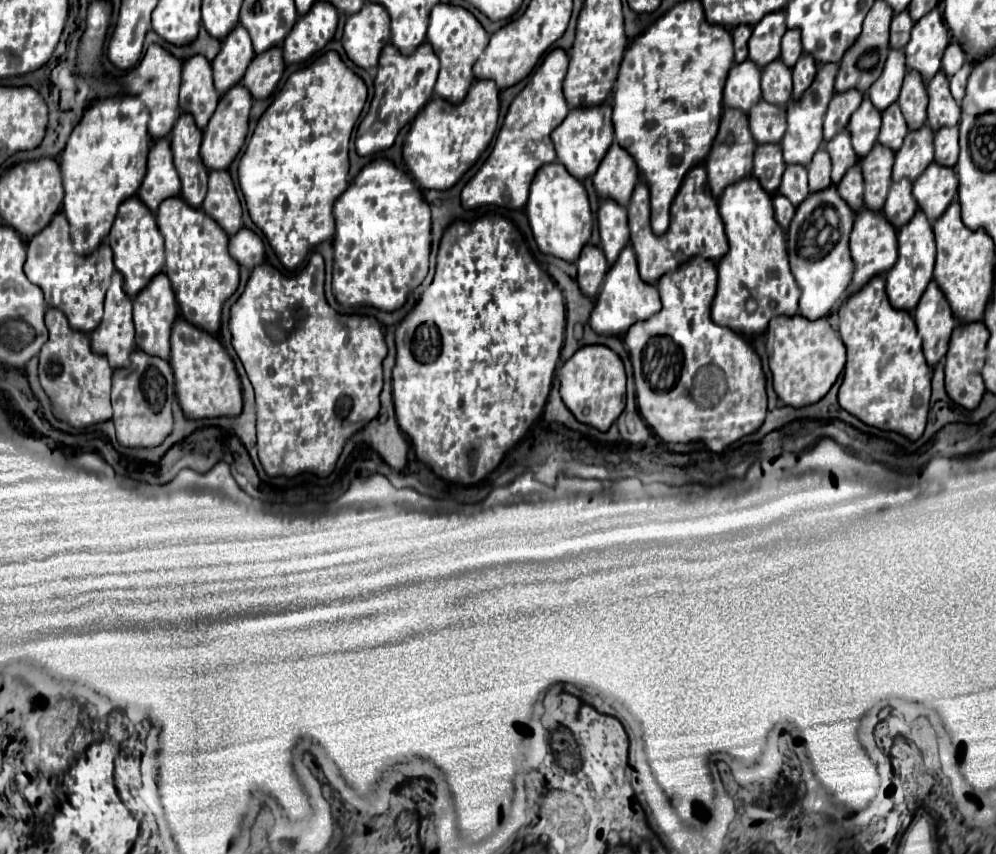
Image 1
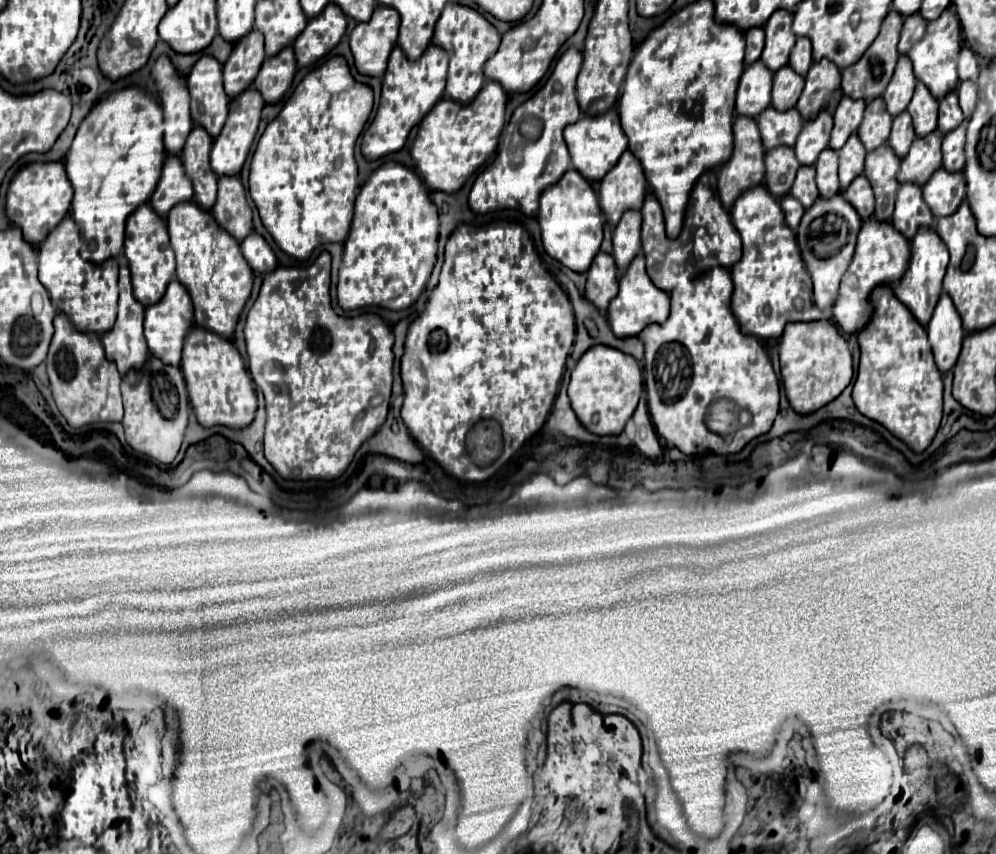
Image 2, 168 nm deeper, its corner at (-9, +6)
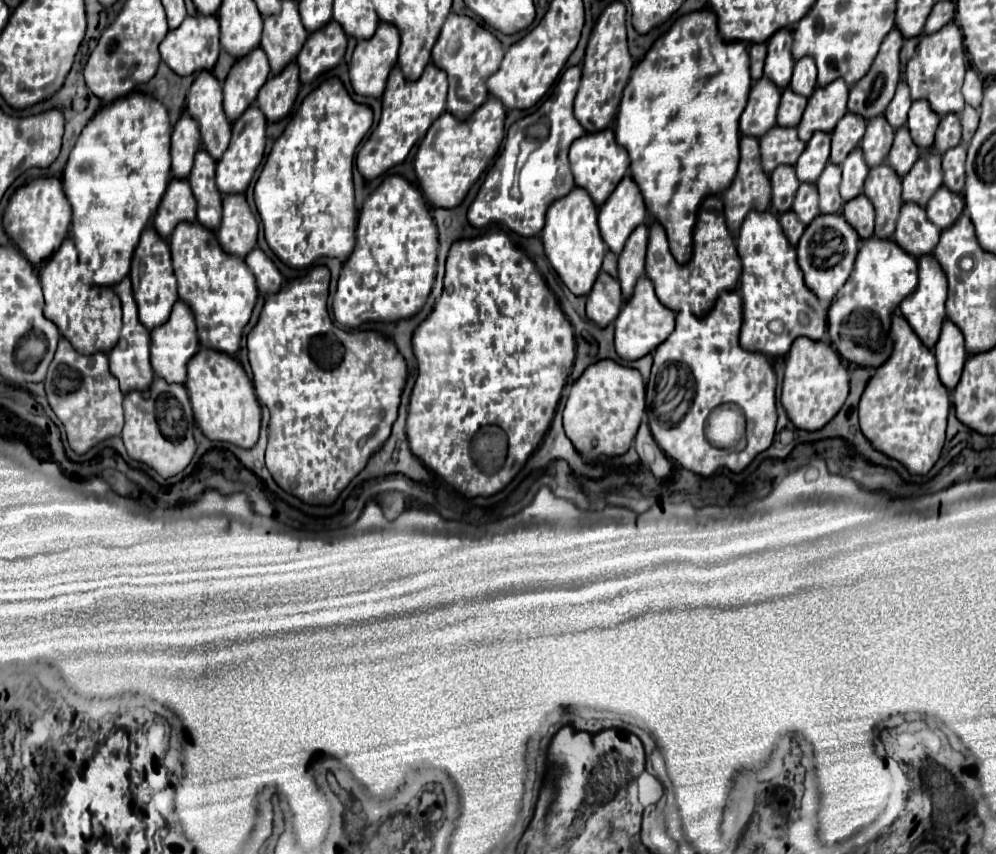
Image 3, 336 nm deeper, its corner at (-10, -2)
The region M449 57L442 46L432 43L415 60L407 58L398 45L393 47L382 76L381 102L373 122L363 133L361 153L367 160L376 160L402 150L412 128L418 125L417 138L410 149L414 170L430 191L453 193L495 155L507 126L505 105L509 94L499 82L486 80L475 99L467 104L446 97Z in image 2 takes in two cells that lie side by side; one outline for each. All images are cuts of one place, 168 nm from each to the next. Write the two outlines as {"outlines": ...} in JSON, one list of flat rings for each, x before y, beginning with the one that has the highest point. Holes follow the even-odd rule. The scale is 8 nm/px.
{"outlines":[[[432,43,415,60,407,58,398,45,393,47,385,75,382,76,381,102,373,122,363,133,361,153,367,160,376,160,404,148,412,128,419,125,431,108,445,96,449,57,442,46]],[[486,80,471,102,461,104,444,96,423,117,410,153,414,160,414,170,427,189,457,192,473,173,489,163,507,126,505,105,508,97,509,94,499,82]]]}

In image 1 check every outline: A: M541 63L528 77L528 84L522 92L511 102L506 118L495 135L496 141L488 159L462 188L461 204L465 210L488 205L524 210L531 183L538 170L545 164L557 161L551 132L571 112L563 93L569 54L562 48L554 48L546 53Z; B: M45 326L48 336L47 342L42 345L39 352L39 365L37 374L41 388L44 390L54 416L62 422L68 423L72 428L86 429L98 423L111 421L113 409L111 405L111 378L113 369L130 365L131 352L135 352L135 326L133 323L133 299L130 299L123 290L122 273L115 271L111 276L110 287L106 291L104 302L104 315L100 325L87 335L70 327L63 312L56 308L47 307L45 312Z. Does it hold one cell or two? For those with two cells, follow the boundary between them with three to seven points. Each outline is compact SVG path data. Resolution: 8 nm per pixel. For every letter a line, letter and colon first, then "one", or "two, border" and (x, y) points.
A: one
B: two, border (89, 335), (90, 348), (95, 353), (103, 355), (113, 368)

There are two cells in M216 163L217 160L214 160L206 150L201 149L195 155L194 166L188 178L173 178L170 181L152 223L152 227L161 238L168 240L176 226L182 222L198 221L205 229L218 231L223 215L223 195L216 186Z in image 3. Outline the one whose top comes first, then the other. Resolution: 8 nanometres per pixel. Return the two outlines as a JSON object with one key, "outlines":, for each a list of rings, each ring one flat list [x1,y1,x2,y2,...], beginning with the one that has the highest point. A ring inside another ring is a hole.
{"outlines":[[[206,150,196,155,188,183,197,202,197,221,207,230,218,231,223,215,223,195,215,180,217,160]],[[173,178,153,218,152,227,161,238,169,239,178,224,197,221,197,202,188,179]]]}

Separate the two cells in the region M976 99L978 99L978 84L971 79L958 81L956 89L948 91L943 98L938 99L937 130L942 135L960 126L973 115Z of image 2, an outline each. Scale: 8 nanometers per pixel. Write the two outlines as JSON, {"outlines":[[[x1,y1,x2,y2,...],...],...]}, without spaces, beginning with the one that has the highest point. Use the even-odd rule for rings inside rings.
{"outlines":[[[971,79,958,81,956,94,961,111,963,111,964,118,968,122,973,115,976,99,978,99,978,84,976,84,976,81,971,81]],[[956,89,948,91,948,94,943,95,943,98,938,99,937,130,944,135,947,134,947,131,953,130,964,122,966,119,959,106]]]}

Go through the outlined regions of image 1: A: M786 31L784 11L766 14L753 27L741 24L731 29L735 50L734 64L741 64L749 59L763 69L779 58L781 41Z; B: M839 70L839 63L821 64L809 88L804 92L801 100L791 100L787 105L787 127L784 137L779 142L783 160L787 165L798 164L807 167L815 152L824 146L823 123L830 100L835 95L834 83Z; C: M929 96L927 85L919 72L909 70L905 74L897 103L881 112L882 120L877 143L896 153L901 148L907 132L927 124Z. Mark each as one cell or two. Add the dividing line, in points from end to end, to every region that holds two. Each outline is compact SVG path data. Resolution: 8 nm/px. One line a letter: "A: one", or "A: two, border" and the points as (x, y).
A: two, border (752, 27), (747, 41), (749, 58)
B: one
C: two, border (897, 103), (903, 117), (909, 130)

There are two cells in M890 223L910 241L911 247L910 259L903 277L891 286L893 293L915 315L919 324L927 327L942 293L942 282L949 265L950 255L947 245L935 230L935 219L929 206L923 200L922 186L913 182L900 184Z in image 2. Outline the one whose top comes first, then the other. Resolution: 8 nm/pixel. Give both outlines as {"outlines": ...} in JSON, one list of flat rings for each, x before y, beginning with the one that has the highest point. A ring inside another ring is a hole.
{"outlines":[[[913,182,900,184,890,223,909,241,917,229,935,226,934,216,923,200,922,186]],[[935,226,917,229,915,236,910,240,910,247,910,259,903,273,903,277,891,287,893,293,895,293,895,297,904,306,907,306,907,309,919,321,919,324,927,327,942,293,942,282,944,280,944,274,947,271,947,266,949,265,950,255,947,245,941,240,941,236,935,230]]]}

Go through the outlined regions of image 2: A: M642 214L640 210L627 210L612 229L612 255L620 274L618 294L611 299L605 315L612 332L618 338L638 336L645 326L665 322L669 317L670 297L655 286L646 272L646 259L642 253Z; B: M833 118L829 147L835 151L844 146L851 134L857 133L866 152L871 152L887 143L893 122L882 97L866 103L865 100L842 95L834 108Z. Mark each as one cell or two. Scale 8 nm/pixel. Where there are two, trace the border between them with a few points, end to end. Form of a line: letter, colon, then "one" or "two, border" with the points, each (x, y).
A: two, border (640, 252), (628, 263), (625, 270), (621, 273)
B: two, border (866, 103), (863, 117), (856, 132)

